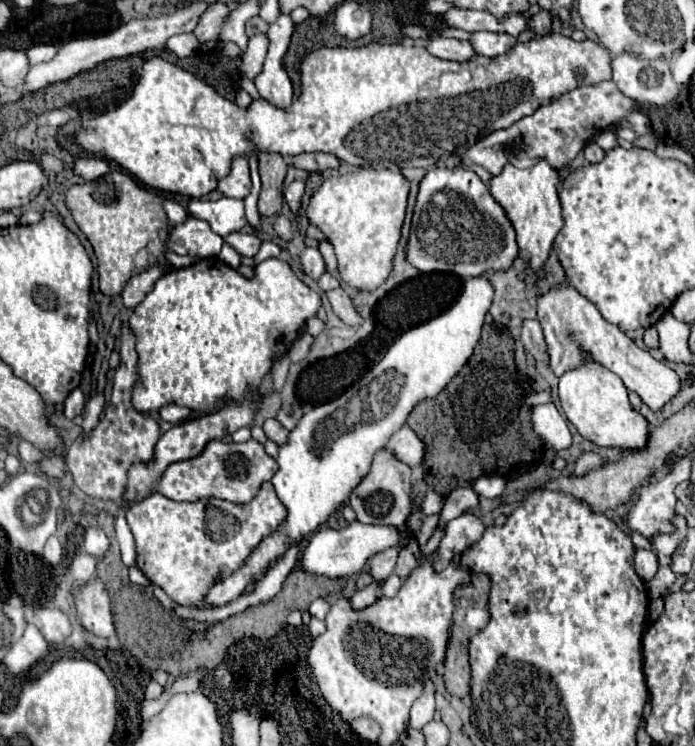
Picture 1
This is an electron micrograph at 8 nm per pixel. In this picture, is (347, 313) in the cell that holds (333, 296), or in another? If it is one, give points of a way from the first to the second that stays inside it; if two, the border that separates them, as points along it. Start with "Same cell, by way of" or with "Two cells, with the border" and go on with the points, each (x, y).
Same cell, by way of (338, 305)

